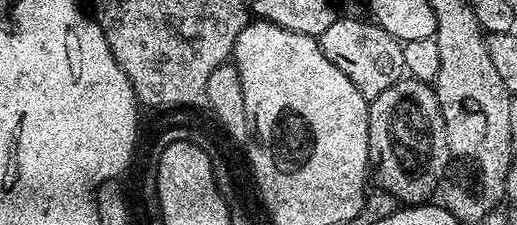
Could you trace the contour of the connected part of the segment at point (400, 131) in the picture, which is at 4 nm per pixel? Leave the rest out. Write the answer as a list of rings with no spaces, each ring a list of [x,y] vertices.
[[[410,76],[385,88],[381,96],[370,99],[369,160],[378,189],[387,190],[400,204],[423,204],[444,181],[447,165],[453,162],[447,139],[447,125],[434,89]]]

